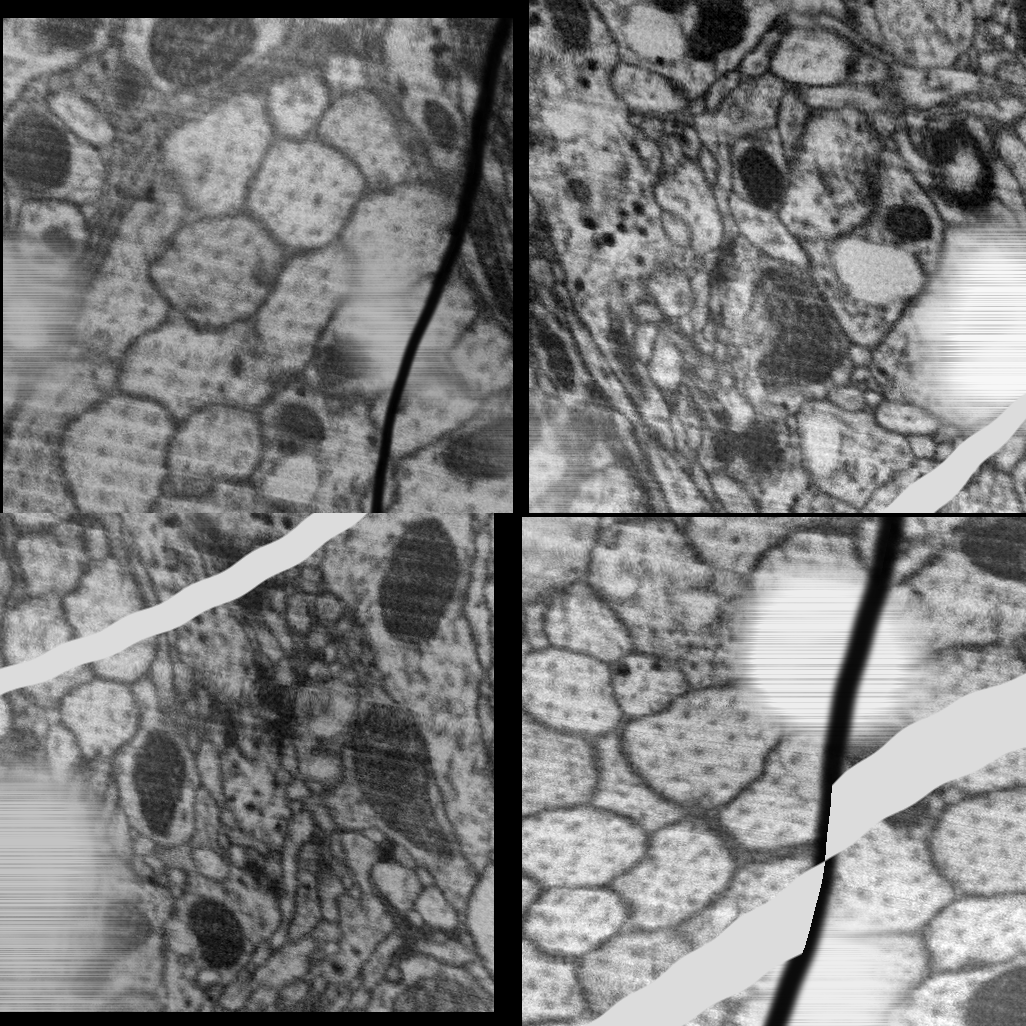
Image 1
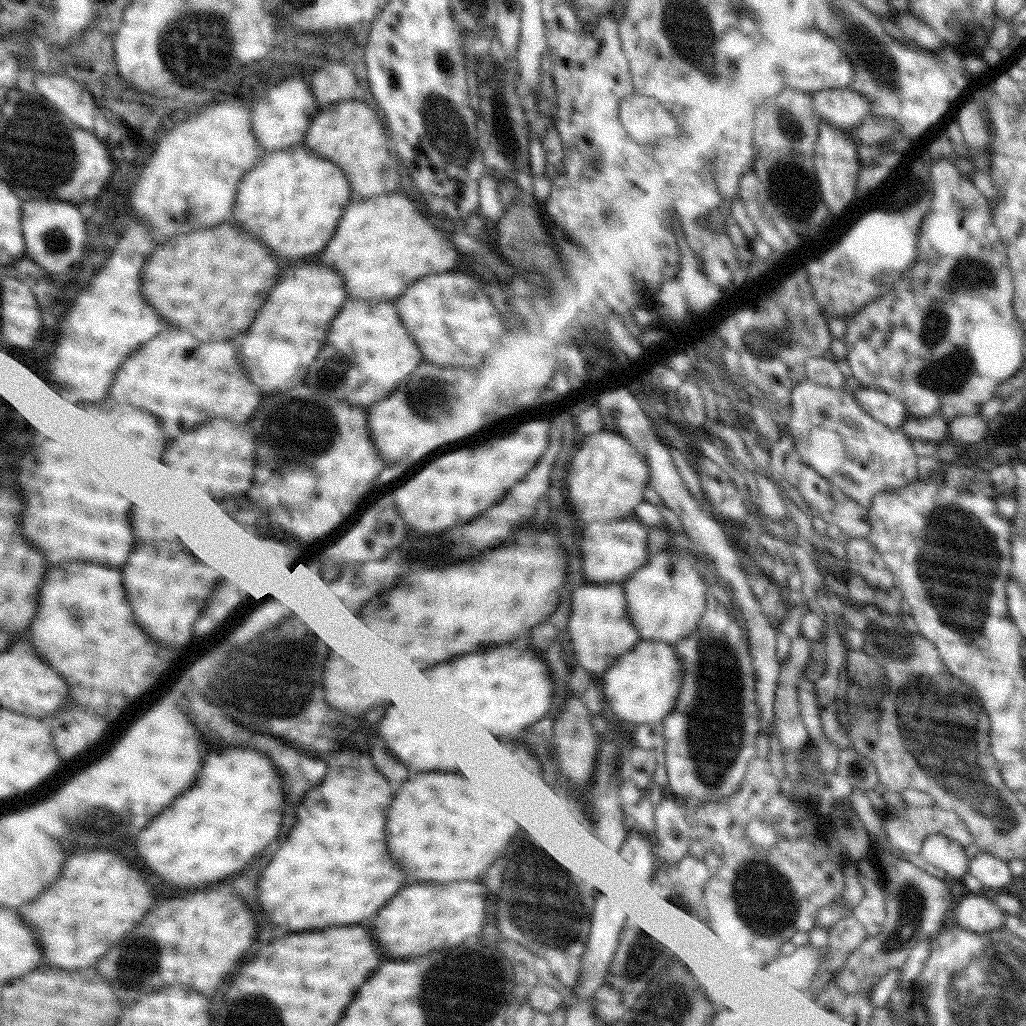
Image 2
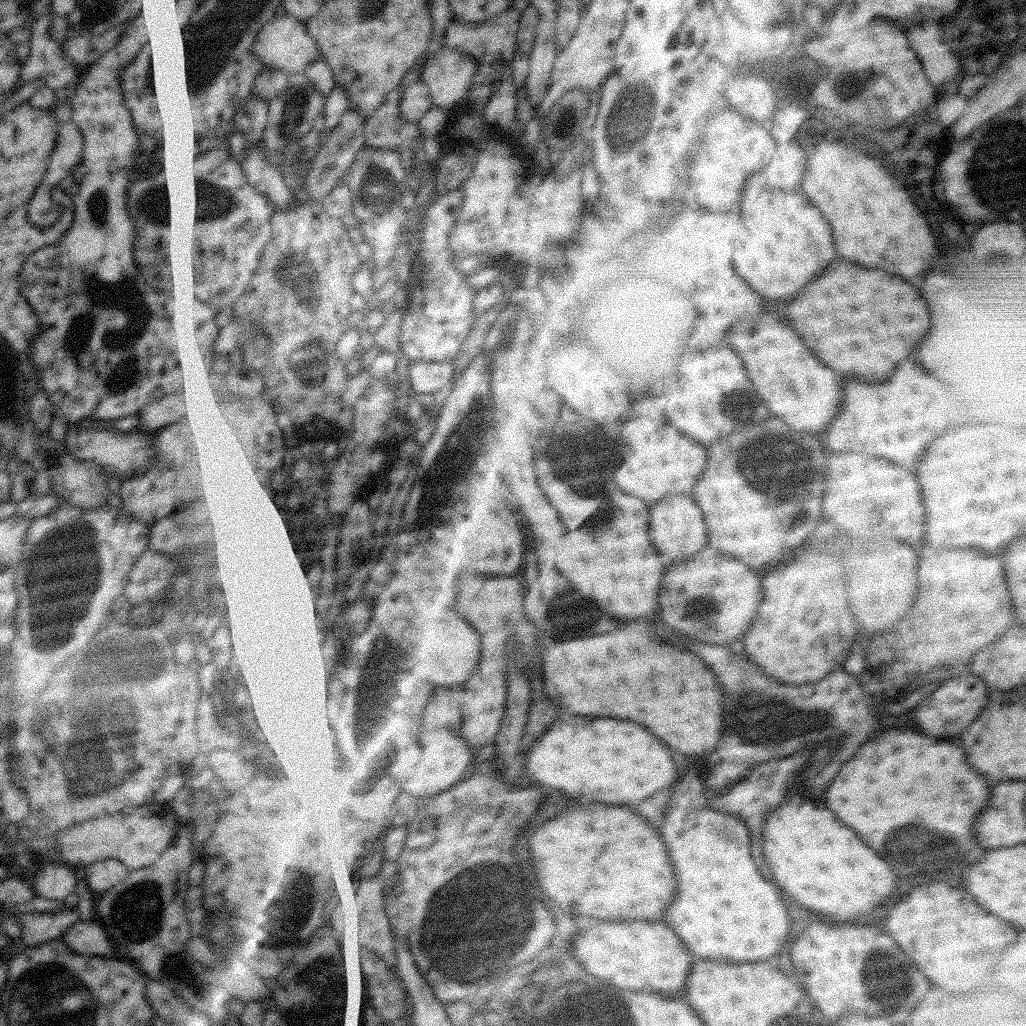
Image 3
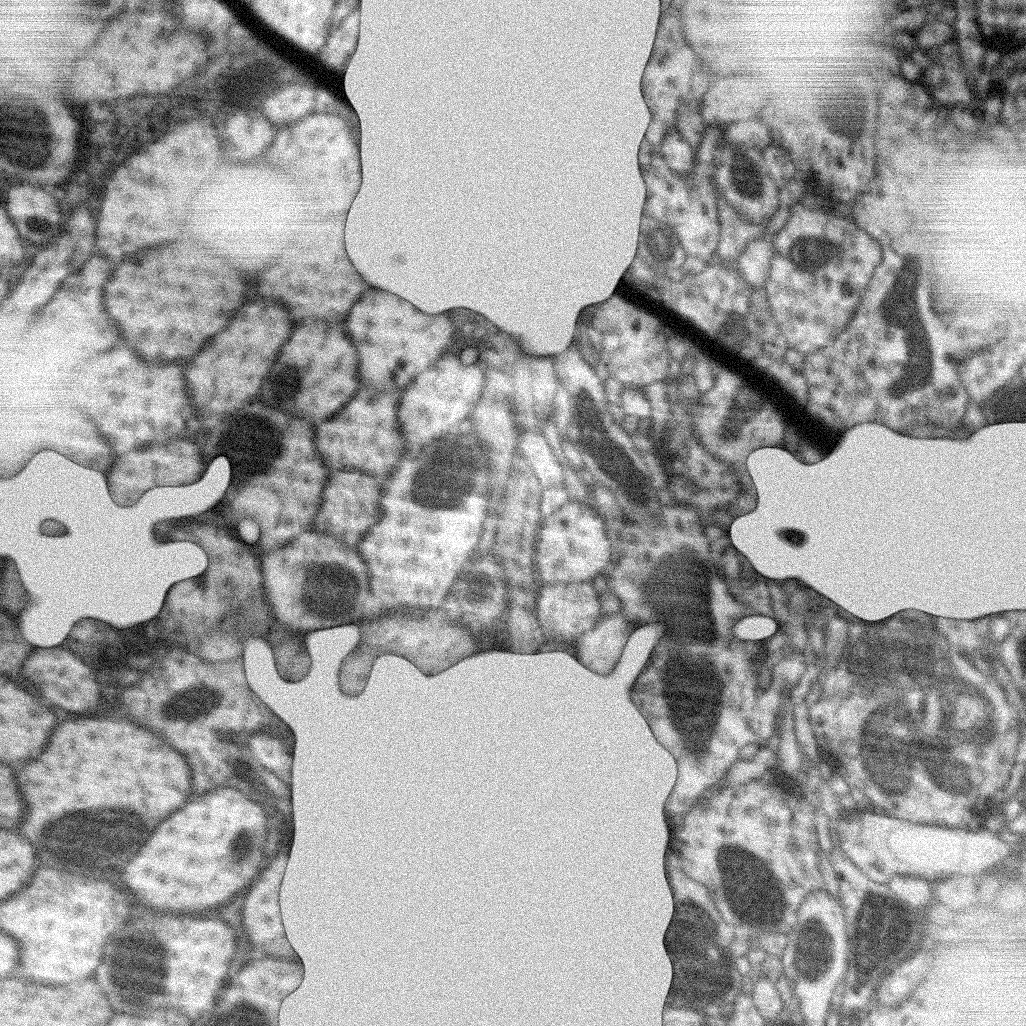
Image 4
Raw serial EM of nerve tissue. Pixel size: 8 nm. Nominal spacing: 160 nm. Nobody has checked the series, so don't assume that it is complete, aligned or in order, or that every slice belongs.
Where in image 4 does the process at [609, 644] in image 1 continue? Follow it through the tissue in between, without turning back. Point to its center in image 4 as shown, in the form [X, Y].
[1, 645]

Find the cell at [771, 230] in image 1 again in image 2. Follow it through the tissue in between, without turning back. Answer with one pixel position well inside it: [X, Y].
[769, 226]

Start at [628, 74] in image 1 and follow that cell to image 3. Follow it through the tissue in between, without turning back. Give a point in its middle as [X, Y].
[446, 73]

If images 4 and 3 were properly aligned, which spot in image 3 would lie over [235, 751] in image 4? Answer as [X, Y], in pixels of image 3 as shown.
[805, 776]

